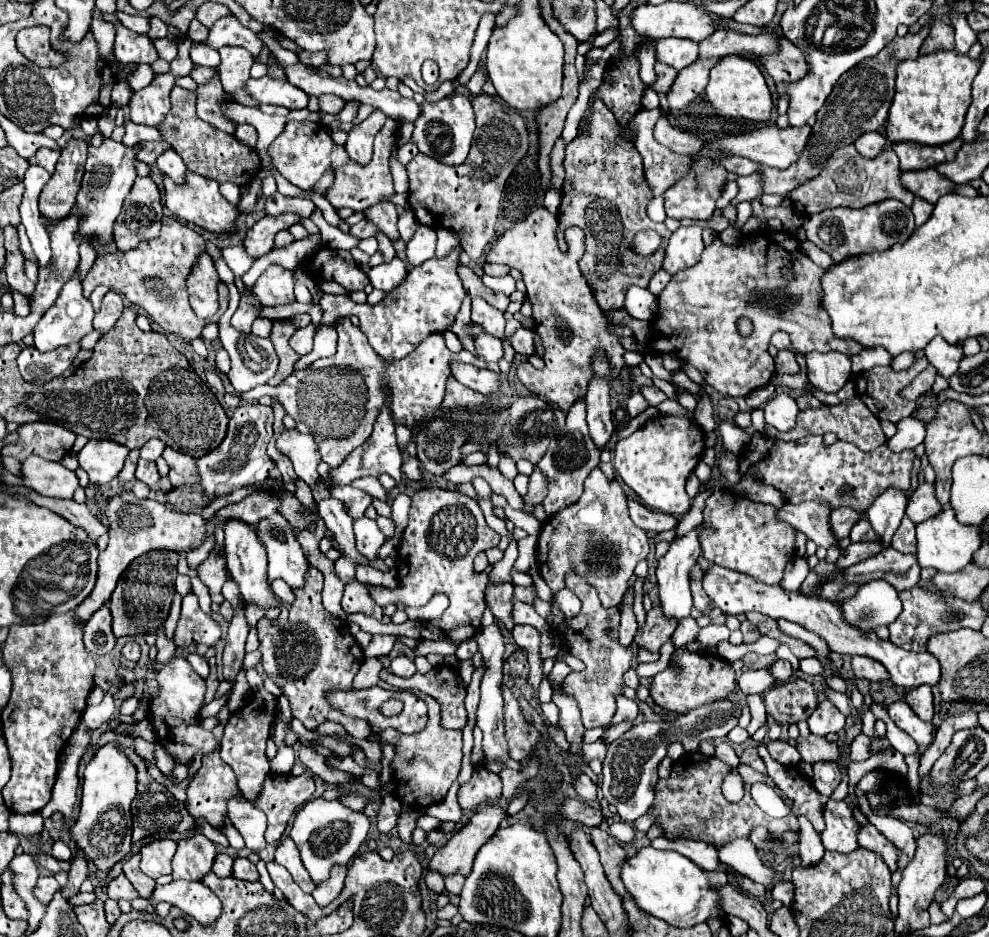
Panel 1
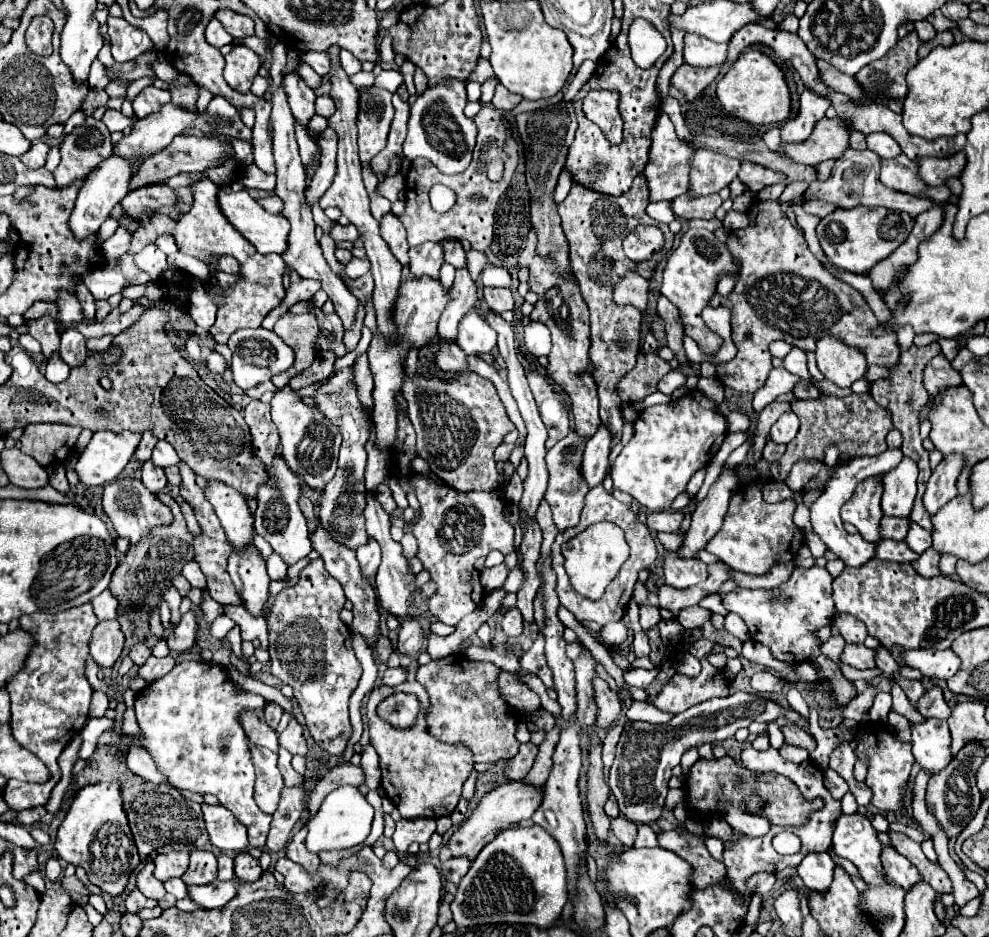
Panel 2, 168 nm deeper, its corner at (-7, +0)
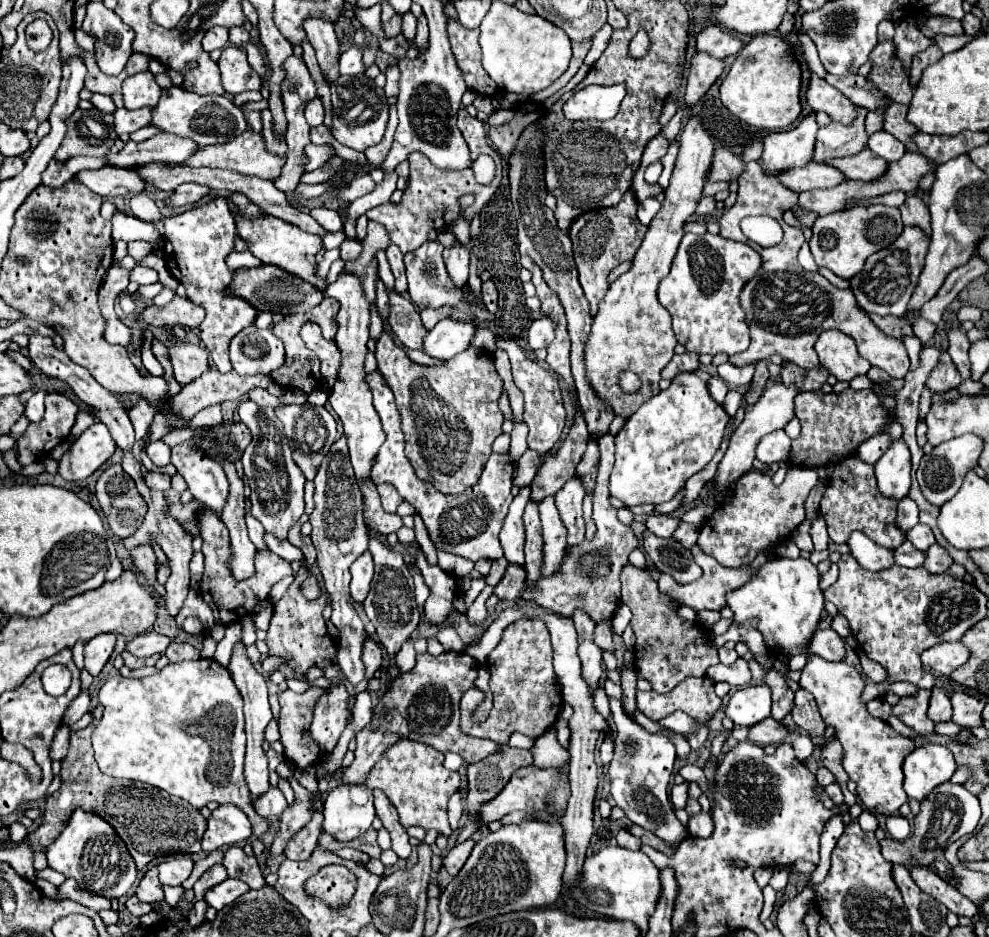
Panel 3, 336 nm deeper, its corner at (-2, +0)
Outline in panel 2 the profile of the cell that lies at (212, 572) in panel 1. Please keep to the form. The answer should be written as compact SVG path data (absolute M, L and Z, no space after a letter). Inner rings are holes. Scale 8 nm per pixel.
M179 463L179 469L181 469L181 477L183 477L181 495L193 507L195 517L197 517L199 527L201 527L201 535L195 537L193 547L195 547L195 561L199 563L199 567L201 567L205 579L207 579L207 591L221 605L243 605L243 599L237 593L237 589L233 587L233 583L229 579L229 573L227 573L227 557L231 555L231 547L229 547L227 535L225 535L225 531L223 531L223 527L221 527L221 523L219 523L219 519L217 519L211 503L205 499L203 489L195 483L195 473L189 471L189 467L185 463Z

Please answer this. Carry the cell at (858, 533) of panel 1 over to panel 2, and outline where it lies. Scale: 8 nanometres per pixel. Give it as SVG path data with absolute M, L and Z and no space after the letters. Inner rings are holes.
M883 517L881 519L881 537L883 539L895 539L895 541L903 541L907 531L909 531L909 523L911 519L895 519L895 517Z

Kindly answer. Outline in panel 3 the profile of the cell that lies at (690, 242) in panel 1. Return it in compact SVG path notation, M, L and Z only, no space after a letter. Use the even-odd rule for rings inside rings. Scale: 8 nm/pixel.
M686 233L680 241L680 247L672 261L670 273L658 285L658 301L672 315L672 329L676 333L678 343L684 345L688 351L694 351L698 355L708 353L712 357L720 351L724 351L728 355L746 351L750 345L750 335L748 335L748 325L744 321L744 311L740 307L738 295L740 295L740 289L744 287L744 283L748 279L752 279L752 275L756 275L760 265L762 265L760 255L744 243L722 239L720 235L712 235L712 233L704 233L704 235Z

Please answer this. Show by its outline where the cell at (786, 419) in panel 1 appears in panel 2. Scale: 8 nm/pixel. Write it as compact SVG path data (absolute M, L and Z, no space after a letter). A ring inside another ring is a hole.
M785 413L779 417L779 421L771 427L771 441L773 443L783 443L787 445L789 441L795 439L799 431L799 419L795 413Z

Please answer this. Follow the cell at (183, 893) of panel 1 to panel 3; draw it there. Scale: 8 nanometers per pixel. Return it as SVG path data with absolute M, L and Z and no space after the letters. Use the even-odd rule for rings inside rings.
M226 879L222 883L218 883L216 887L212 887L210 891L204 893L204 901L214 907L214 909L222 909L224 905L232 903L236 897L244 895L248 891L248 885L238 881L238 879Z

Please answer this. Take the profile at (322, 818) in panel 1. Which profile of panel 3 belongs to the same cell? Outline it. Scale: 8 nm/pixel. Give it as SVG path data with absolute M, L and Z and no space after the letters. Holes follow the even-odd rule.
M338 785L336 789L332 789L326 799L324 799L324 821L322 821L322 833L328 833L332 837L336 837L340 843L352 841L356 837L360 837L364 831L370 829L372 821L374 821L374 805L372 805L372 789L366 785Z

